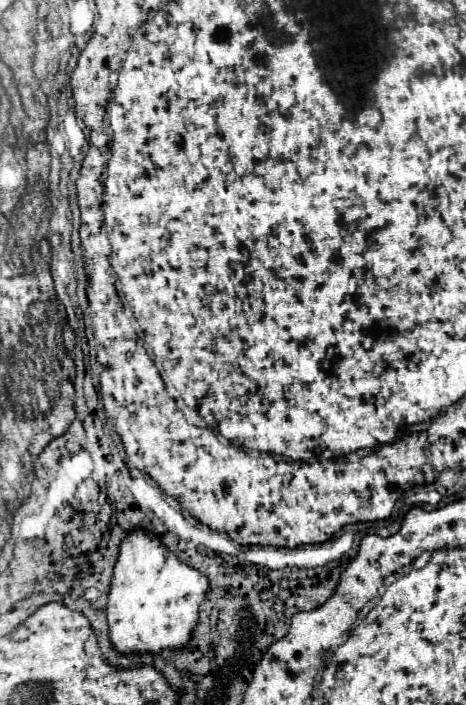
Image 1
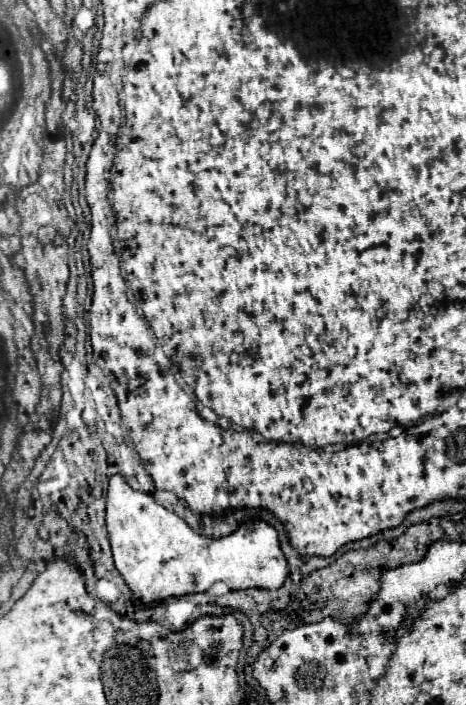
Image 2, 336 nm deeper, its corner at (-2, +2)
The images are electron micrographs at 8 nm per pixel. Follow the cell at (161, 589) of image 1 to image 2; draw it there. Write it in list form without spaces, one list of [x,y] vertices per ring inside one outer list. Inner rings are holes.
[[[113,475],[109,479],[105,505],[107,505],[105,523],[107,523],[107,531],[109,531],[115,567],[123,575],[125,583],[129,585],[135,601],[155,603],[155,601],[163,601],[167,597],[203,593],[215,581],[223,581],[229,589],[249,589],[249,587],[279,589],[289,575],[289,563],[281,551],[277,529],[265,521],[241,523],[237,527],[237,531],[233,531],[227,537],[217,537],[217,539],[205,537],[205,535],[195,533],[185,523],[185,519],[181,519],[175,511],[169,511],[163,505],[159,505],[151,495],[131,489],[129,483],[121,475]]]

